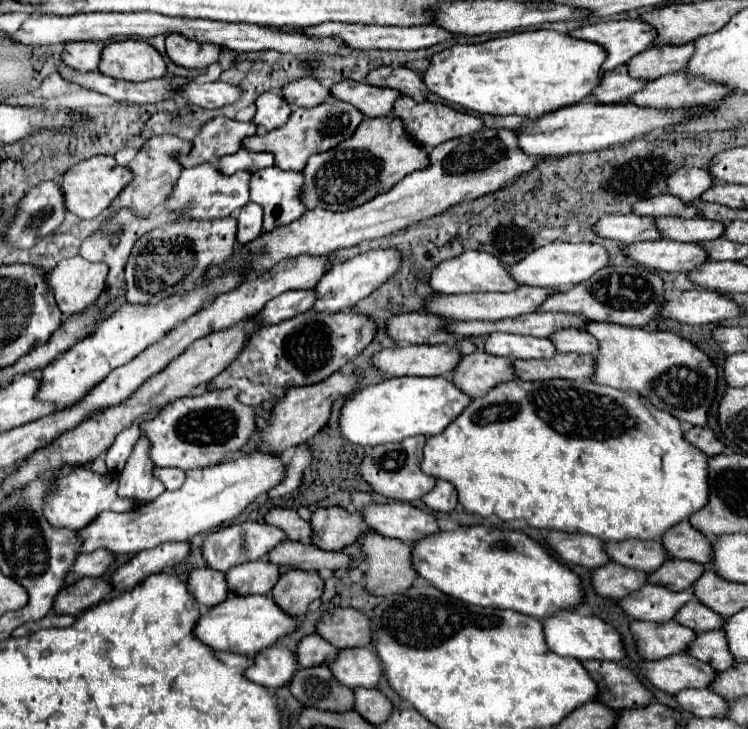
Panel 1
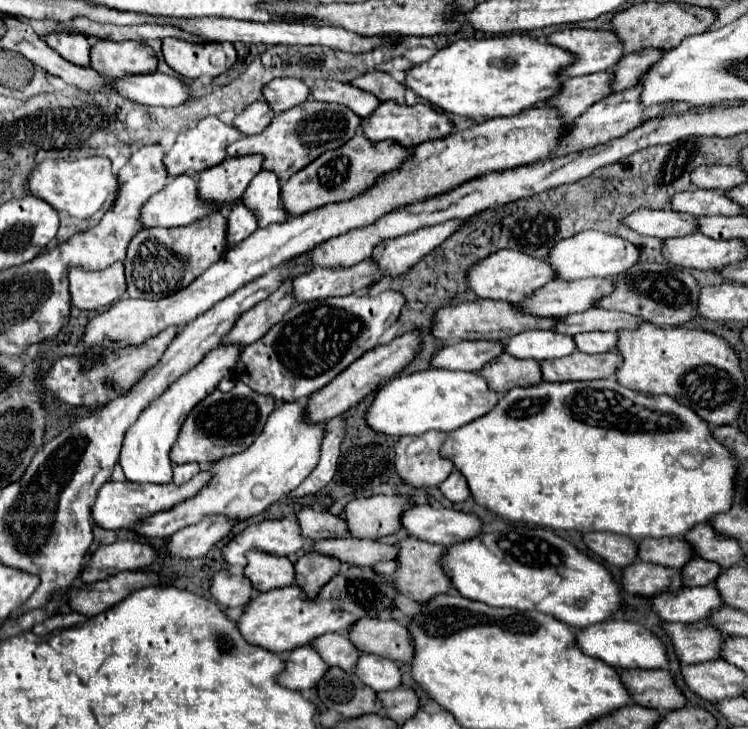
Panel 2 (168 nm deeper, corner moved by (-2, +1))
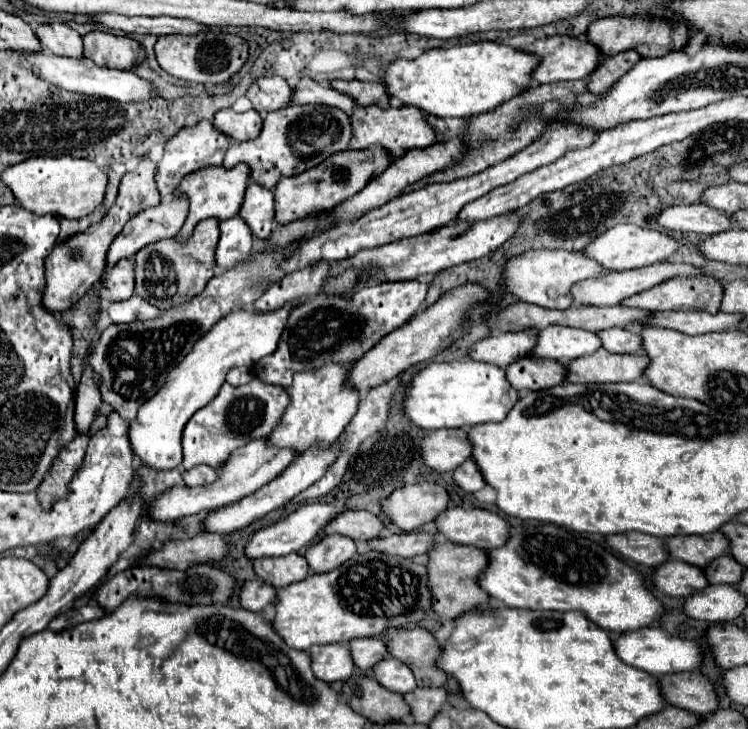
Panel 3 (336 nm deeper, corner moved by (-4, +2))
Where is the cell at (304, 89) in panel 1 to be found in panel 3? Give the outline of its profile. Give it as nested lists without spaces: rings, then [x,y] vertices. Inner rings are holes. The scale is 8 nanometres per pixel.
[[[261,77],[247,89],[247,97],[259,113],[269,113],[287,107],[293,91],[295,87],[291,87],[283,77]]]

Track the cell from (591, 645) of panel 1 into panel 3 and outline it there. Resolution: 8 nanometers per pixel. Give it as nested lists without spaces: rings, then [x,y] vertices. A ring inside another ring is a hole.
[[[643,627],[637,631],[621,633],[613,639],[613,649],[617,651],[617,657],[641,671],[647,671],[651,675],[665,675],[665,673],[681,673],[681,671],[695,671],[701,667],[701,649],[695,641],[673,637],[669,631],[661,627]]]

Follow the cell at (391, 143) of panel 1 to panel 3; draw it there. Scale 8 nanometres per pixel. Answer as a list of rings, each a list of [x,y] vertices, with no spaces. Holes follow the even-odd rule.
[[[369,147],[369,149],[347,149],[331,155],[317,167],[303,171],[295,177],[283,177],[275,187],[275,221],[285,225],[305,215],[317,211],[329,211],[347,197],[359,193],[365,183],[381,175],[389,167],[391,159],[383,147]]]

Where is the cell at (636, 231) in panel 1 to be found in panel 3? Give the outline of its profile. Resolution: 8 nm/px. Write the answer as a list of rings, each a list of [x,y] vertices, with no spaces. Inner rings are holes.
[[[677,205],[667,207],[657,217],[657,225],[669,231],[681,233],[699,233],[699,235],[713,235],[731,229],[731,219],[717,209],[707,205]]]

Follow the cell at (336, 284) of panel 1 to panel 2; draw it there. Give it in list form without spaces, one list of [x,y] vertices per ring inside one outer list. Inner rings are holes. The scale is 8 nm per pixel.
[[[473,218],[465,220],[447,220],[433,226],[423,226],[415,232],[403,234],[399,238],[383,240],[375,246],[373,256],[383,264],[383,268],[391,268],[395,276],[405,274],[411,266],[415,266],[423,256],[427,256],[431,250],[435,250],[443,240],[447,240],[453,232],[457,232],[461,226],[465,226]]]

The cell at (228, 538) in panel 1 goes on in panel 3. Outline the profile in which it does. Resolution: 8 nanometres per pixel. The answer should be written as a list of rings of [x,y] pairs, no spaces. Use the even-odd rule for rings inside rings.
[[[313,503],[313,505],[303,505],[299,507],[297,511],[293,511],[291,515],[287,515],[285,519],[265,527],[265,529],[259,529],[251,539],[249,543],[245,545],[245,557],[247,559],[257,559],[257,557],[279,557],[279,555],[289,555],[289,553],[295,553],[299,551],[301,547],[305,547],[309,541],[313,541],[317,537],[317,533],[329,523],[329,519],[333,519],[335,515],[339,515],[343,509],[337,509],[333,505],[327,505],[327,503]]]

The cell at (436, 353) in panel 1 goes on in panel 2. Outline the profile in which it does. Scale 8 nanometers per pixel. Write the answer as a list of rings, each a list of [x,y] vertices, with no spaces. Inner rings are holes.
[[[467,340],[457,342],[453,346],[441,348],[433,356],[435,368],[447,368],[447,370],[475,370],[479,372],[487,362],[491,362],[495,356],[501,356],[503,342],[497,340]]]

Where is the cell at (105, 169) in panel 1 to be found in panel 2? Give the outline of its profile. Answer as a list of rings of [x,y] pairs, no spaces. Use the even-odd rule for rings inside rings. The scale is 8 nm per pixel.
[[[103,156],[83,158],[75,162],[45,160],[35,168],[35,172],[29,174],[27,188],[29,194],[45,200],[57,212],[67,212],[73,218],[85,220],[103,206],[103,202],[111,192],[117,190],[117,178],[111,174],[111,162]]]

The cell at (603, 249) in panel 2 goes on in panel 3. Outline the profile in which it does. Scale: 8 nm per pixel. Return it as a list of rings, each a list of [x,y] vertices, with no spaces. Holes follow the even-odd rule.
[[[615,225],[609,231],[601,233],[597,239],[593,239],[593,243],[583,249],[583,255],[589,255],[589,259],[597,259],[597,263],[607,267],[607,271],[625,271],[665,261],[675,251],[677,241],[669,235],[663,235],[653,229],[641,229],[637,225]]]

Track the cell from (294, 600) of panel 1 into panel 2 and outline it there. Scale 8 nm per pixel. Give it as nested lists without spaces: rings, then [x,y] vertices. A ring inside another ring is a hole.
[[[315,550],[307,552],[305,556],[301,556],[295,564],[295,582],[311,596],[319,592],[319,588],[323,588],[323,584],[327,584],[327,580],[331,580],[331,576],[335,576],[339,572],[341,562],[335,556],[323,556]]]

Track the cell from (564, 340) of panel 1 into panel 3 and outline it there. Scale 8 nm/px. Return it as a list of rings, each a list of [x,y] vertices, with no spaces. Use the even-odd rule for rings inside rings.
[[[615,327],[599,331],[597,337],[601,339],[601,347],[609,353],[639,353],[641,351],[641,337],[635,331]]]

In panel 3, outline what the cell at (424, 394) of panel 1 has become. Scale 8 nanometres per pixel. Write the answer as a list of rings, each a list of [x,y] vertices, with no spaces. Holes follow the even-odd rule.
[[[451,361],[451,363],[431,363],[425,369],[421,369],[419,373],[413,375],[411,385],[405,389],[405,397],[403,397],[403,415],[417,427],[433,431],[433,429],[441,429],[441,427],[473,427],[479,423],[489,423],[489,421],[501,421],[505,419],[505,415],[509,413],[509,409],[517,403],[519,393],[507,383],[505,379],[505,371],[499,367],[493,367],[489,363],[481,363],[481,361]]]

